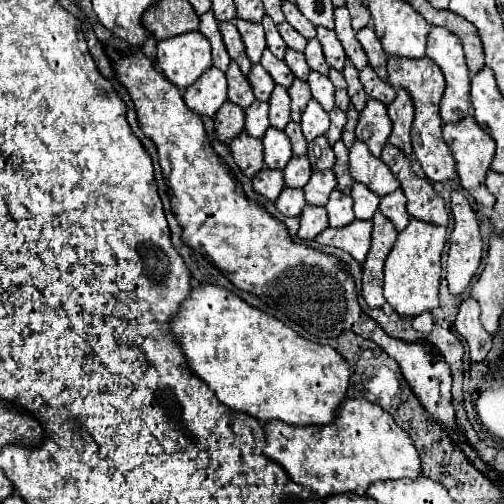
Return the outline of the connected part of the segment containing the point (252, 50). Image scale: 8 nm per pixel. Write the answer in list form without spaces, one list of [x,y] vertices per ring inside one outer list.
[[[242,18],[234,20],[234,26],[238,28],[242,42],[246,46],[246,54],[252,60],[252,64],[256,64],[266,48],[266,38],[264,38],[264,28],[260,22],[248,22]]]

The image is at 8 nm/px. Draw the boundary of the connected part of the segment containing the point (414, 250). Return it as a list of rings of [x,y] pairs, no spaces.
[[[412,218],[408,226],[398,234],[384,264],[384,298],[400,316],[414,318],[438,306],[438,284],[442,274],[440,256],[444,242],[446,226],[428,224],[416,218]]]

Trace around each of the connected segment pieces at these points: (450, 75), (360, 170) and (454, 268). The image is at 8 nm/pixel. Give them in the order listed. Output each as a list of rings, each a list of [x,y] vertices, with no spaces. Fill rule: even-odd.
[[[432,26],[430,34],[428,34],[426,56],[432,58],[440,66],[440,70],[444,72],[444,78],[446,78],[446,92],[444,92],[442,102],[440,102],[442,120],[444,122],[458,122],[458,120],[466,118],[470,114],[470,110],[472,110],[472,102],[470,102],[470,70],[468,70],[466,60],[464,60],[460,38],[456,38],[452,32],[448,32],[448,28]]]
[[[356,140],[350,148],[350,174],[356,182],[368,184],[368,188],[372,188],[380,196],[394,192],[400,184],[392,170],[386,168],[380,158],[372,156],[362,140]]]
[[[452,192],[452,218],[454,230],[450,234],[450,252],[446,280],[452,294],[464,292],[476,274],[482,258],[482,238],[476,222],[476,214],[468,200],[460,192]]]

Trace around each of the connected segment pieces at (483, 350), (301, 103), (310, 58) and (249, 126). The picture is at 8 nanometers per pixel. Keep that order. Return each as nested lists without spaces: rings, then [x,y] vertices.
[[[466,298],[460,308],[458,308],[458,316],[456,316],[456,330],[464,336],[464,340],[468,342],[470,348],[470,358],[474,362],[482,362],[488,354],[488,350],[492,348],[492,334],[488,334],[484,330],[484,326],[478,320],[480,316],[480,308],[476,304],[474,298]]]
[[[296,78],[288,92],[290,92],[290,98],[292,98],[292,120],[300,122],[300,116],[302,116],[306,104],[308,104],[308,100],[312,98],[310,96],[310,86],[308,86],[308,82]]]
[[[316,38],[308,40],[308,46],[306,46],[304,54],[306,54],[306,62],[308,62],[308,66],[310,66],[312,70],[316,70],[316,72],[320,72],[320,74],[328,74],[328,64],[326,64],[326,60],[324,60],[324,52],[322,52],[320,42],[318,42]]]
[[[254,100],[250,108],[246,108],[246,126],[244,126],[244,132],[248,132],[250,136],[256,136],[256,138],[262,138],[266,128],[270,126],[270,120],[268,120],[268,102],[260,102],[260,100]]]

